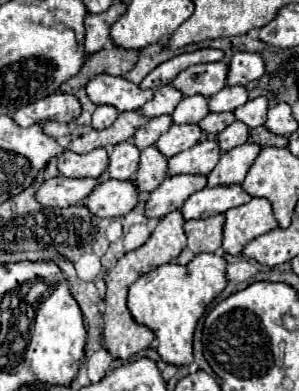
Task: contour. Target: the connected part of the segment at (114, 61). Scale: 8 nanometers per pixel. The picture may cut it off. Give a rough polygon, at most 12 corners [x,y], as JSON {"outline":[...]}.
{"outline":[[102,48],[88,56],[62,92],[76,94],[92,76],[126,76],[138,62],[136,50]]}

